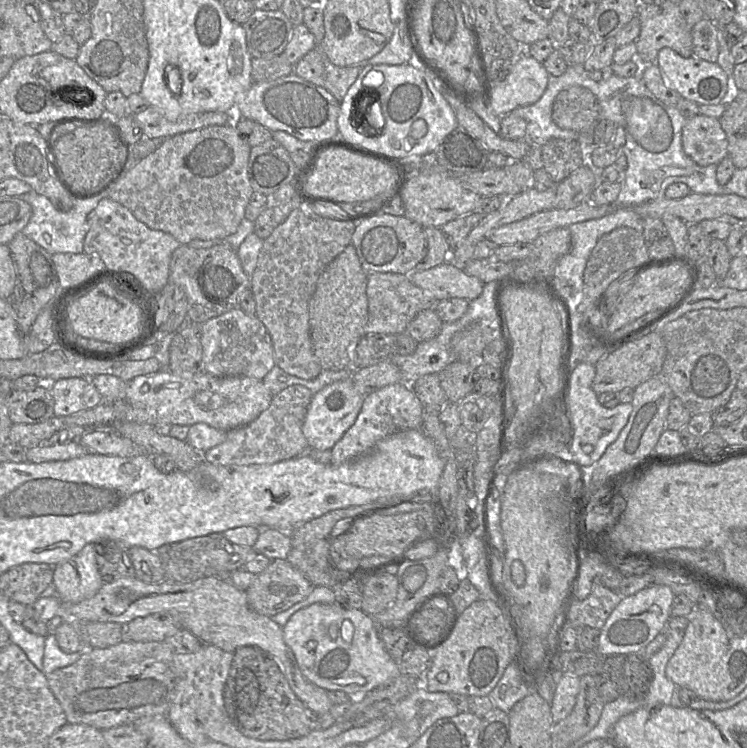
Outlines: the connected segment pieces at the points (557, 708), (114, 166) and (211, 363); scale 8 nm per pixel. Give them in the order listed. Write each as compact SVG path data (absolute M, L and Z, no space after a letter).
M557 674L558 679L550 703L553 724L567 718L573 710L579 693L580 677L573 674Z
M101 124L89 127L62 125L55 131L53 140L57 140L54 147L54 162L57 170L69 186L81 195L96 192L112 173L125 164L125 149L107 126Z
M240 307L207 320L200 326L203 347L203 363L206 373L216 377L245 376L262 380L276 365L271 337L264 324L256 316L246 315Z

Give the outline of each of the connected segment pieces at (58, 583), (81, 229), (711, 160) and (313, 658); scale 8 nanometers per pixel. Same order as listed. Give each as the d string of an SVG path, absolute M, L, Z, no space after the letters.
M89 543L72 558L55 565L53 586L62 603L92 598L106 582L96 559L96 543Z
M34 191L17 197L27 202L32 208L30 220L21 232L52 255L83 252L84 238L89 230L87 216L96 208L101 199L108 197L108 191L90 199L75 200L74 206L67 212L56 209L47 197Z
M702 114L686 118L682 128L682 148L684 153L700 166L718 165L728 156L727 135L719 119Z
M315 603L294 613L283 627L283 639L295 656L304 677L326 691L345 692L350 701L361 700L368 692L400 675L398 665L385 650L373 617L361 609L346 609L338 603Z

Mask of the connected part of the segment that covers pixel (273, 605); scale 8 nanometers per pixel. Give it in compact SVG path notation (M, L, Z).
M277 559L257 575L245 593L255 612L273 617L305 599L313 587L286 559Z

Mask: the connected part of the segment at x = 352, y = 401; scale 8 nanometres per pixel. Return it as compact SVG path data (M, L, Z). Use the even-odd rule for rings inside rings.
M352 379L334 382L313 394L302 426L309 448L331 450L356 421L364 398L365 396L355 389Z

